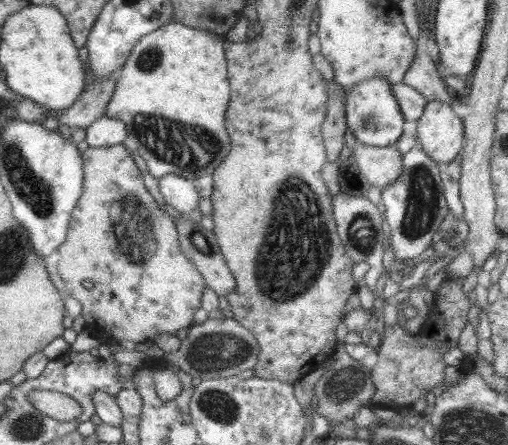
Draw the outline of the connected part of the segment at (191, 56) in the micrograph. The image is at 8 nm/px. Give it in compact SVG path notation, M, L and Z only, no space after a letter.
M172 21L140 38L120 68L105 113L126 126L129 148L139 152L148 172L155 178L171 173L193 182L200 176L212 175L227 156L231 146L225 130L225 112L231 102L231 92L224 51L226 41L221 34L203 32Z

